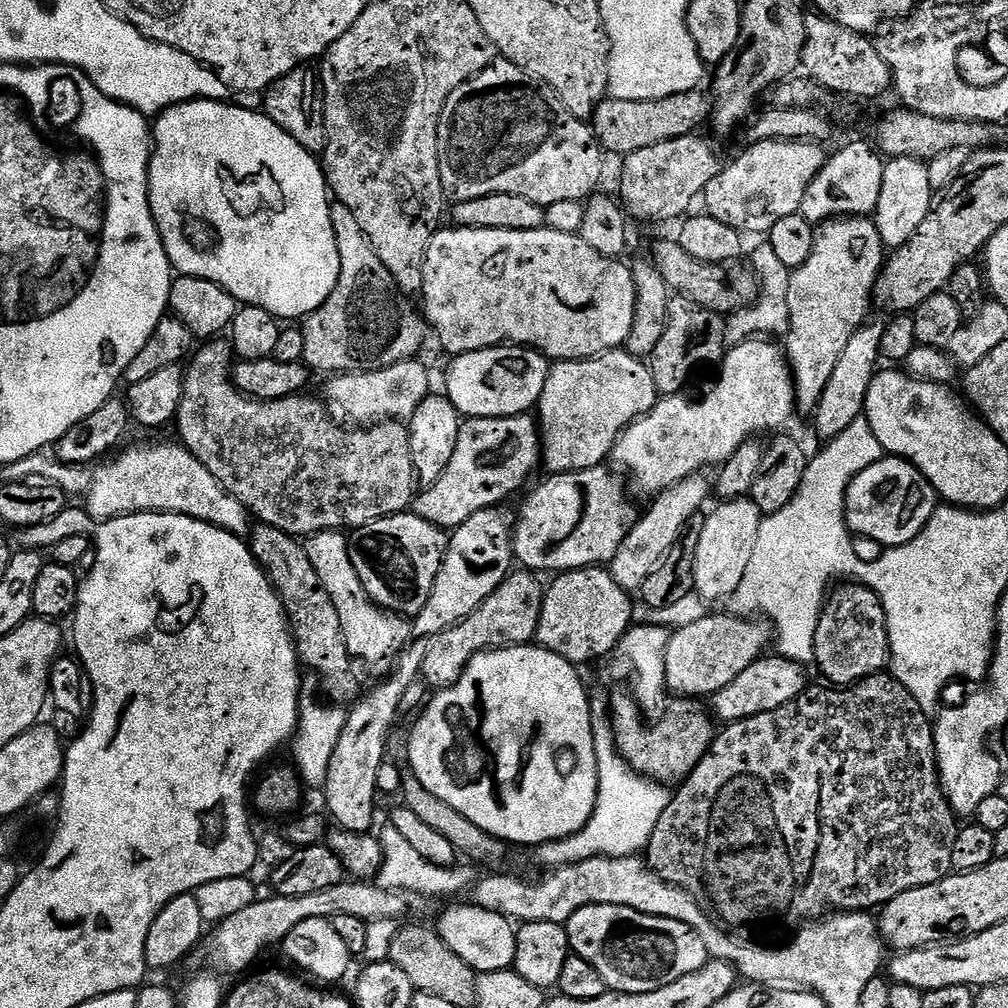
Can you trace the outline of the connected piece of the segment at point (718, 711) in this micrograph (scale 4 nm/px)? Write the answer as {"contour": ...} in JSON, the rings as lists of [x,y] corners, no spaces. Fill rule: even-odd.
{"contour":[[[765,654],[755,660],[730,686],[722,686],[722,690],[711,697],[710,708],[717,721],[725,725],[735,720],[745,720],[754,714],[766,714],[766,710],[778,710],[778,706],[786,706],[794,698],[803,696],[810,681],[804,677],[805,669],[794,661],[779,654]]]}

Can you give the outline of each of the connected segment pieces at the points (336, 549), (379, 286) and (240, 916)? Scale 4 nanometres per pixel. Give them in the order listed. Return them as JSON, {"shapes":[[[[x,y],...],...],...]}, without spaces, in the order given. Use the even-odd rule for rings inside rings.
{"shapes":[[[[343,531],[315,532],[303,541],[303,546],[306,558],[310,558],[310,566],[314,566],[318,574],[318,582],[322,582],[322,590],[330,594],[330,602],[334,602],[334,610],[338,610],[338,619],[342,621],[342,638],[353,661],[360,663],[361,660],[376,678],[391,672],[398,654],[410,638],[411,623],[395,612],[379,608],[368,597],[362,586],[362,578],[358,578],[358,570],[354,570],[354,562],[350,562],[348,536]]],[[[333,203],[330,218],[334,224],[334,238],[337,242],[340,273],[338,282],[326,298],[326,302],[318,310],[314,310],[303,321],[304,359],[313,373],[328,372],[327,374],[343,374],[346,372],[373,372],[386,366],[394,366],[403,360],[419,357],[420,347],[424,339],[429,339],[430,329],[421,313],[416,312],[407,304],[405,293],[400,291],[394,282],[390,270],[382,266],[382,262],[370,246],[362,226],[354,219],[354,214],[346,210],[346,206]]],[[[346,878],[338,886],[330,886],[314,894],[302,894],[302,898],[286,898],[275,894],[269,897],[269,900],[257,898],[250,906],[246,906],[246,910],[234,914],[234,918],[219,921],[213,927],[216,929],[213,930],[212,937],[210,932],[203,941],[204,956],[217,968],[215,969],[217,973],[244,971],[247,973],[253,967],[251,964],[271,944],[279,945],[290,934],[290,930],[294,930],[294,926],[299,926],[301,922],[306,922],[310,918],[331,920],[338,914],[351,914],[353,918],[362,918],[369,922],[376,920],[396,922],[400,920],[399,916],[418,911],[422,903],[422,897],[418,893],[384,889],[376,882],[365,882],[355,878]]]]}

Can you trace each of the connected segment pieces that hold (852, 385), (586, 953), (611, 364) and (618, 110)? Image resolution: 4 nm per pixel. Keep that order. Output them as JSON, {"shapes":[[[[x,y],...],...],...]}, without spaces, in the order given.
{"shapes":[[[[878,322],[865,323],[846,342],[842,349],[842,355],[838,358],[838,363],[834,366],[830,382],[826,382],[826,390],[822,390],[822,398],[818,402],[814,413],[816,420],[816,432],[821,436],[821,441],[833,440],[850,422],[861,419],[864,415],[864,403],[866,394],[870,390],[870,382],[876,377],[880,359],[880,339],[884,324]]],[[[597,904],[582,906],[582,910],[578,910],[578,914],[569,918],[566,927],[569,949],[575,955],[586,958],[586,962],[590,962],[590,966],[594,966],[594,970],[598,970],[598,974],[602,974],[605,989],[614,992],[653,992],[662,986],[670,986],[670,982],[678,982],[678,978],[686,978],[686,974],[694,974],[694,970],[702,970],[702,966],[707,964],[710,959],[706,946],[702,946],[702,938],[698,938],[698,934],[694,930],[690,930],[690,926],[686,926],[682,922],[674,922],[670,918],[654,918],[650,914],[642,914],[638,910],[630,910],[626,906],[598,906]]],[[[623,347],[613,348],[610,352],[604,352],[600,356],[591,356],[589,360],[558,360],[549,367],[546,386],[542,386],[540,403],[538,405],[538,427],[542,437],[542,464],[548,467],[547,470],[552,474],[563,474],[566,472],[581,472],[587,468],[599,468],[611,457],[612,448],[616,444],[616,439],[621,436],[624,429],[629,424],[646,415],[655,405],[658,399],[658,393],[654,386],[652,369],[641,357],[631,356]]],[[[704,90],[670,94],[670,98],[653,100],[605,98],[596,105],[596,110],[590,117],[590,127],[596,133],[596,138],[605,153],[613,152],[617,158],[623,158],[634,154],[634,150],[658,146],[658,142],[699,133],[700,127],[703,124],[705,127],[711,117],[713,103],[713,97]]]]}

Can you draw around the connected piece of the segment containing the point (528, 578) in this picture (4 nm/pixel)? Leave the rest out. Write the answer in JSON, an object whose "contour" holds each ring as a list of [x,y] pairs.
{"contour":[[[513,570],[508,573],[505,580],[500,583],[498,590],[482,602],[465,620],[460,620],[454,626],[450,626],[438,638],[426,646],[426,659],[422,662],[420,671],[423,683],[428,683],[432,690],[448,688],[454,681],[464,673],[464,667],[479,652],[486,652],[489,648],[512,648],[516,644],[531,644],[536,639],[536,630],[538,628],[538,618],[542,616],[542,602],[544,601],[545,585],[540,584],[541,577],[531,570]]]}

